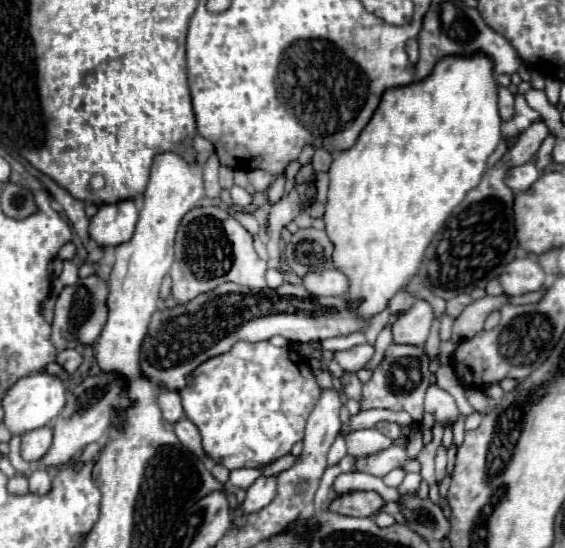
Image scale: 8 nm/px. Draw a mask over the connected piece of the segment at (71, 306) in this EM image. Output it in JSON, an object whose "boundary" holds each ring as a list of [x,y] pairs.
{"boundary":[[[88,276],[84,280],[78,280],[72,286],[62,288],[56,300],[54,310],[54,322],[52,322],[52,342],[56,348],[74,348],[76,344],[92,344],[98,336],[102,326],[106,324],[108,310],[106,310],[106,298],[108,298],[108,284],[94,276]]]}

